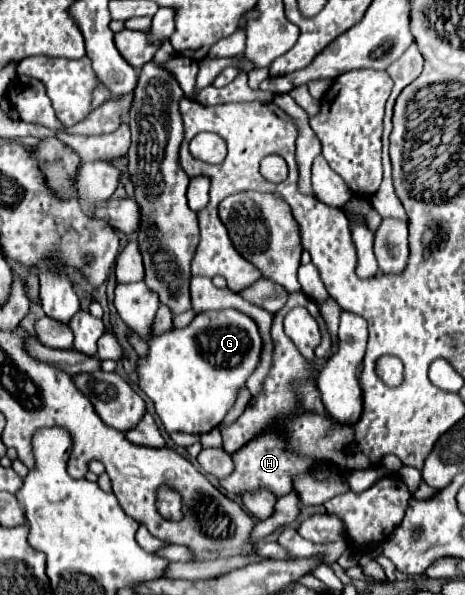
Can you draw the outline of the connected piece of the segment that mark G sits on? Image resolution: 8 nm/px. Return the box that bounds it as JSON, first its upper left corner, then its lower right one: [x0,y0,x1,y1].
[115,282,263,434]

